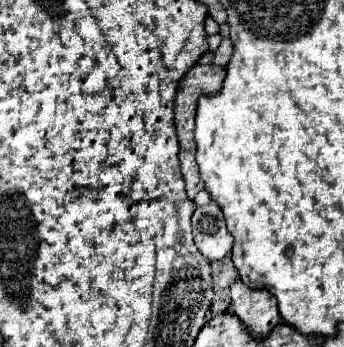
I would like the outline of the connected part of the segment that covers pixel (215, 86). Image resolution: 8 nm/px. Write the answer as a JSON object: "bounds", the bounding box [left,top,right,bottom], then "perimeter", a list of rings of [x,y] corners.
{"bounds":[175,65,225,199],"perimeter":[[[197,65],[193,71],[189,71],[179,87],[177,87],[177,95],[175,95],[175,129],[177,129],[177,139],[179,139],[179,161],[181,161],[181,173],[185,179],[185,191],[189,199],[195,199],[195,195],[203,189],[203,183],[199,179],[197,173],[197,165],[195,165],[195,139],[193,139],[193,125],[195,125],[195,109],[197,109],[197,99],[203,93],[215,93],[221,89],[225,77],[225,67],[207,67],[207,65]]]}

